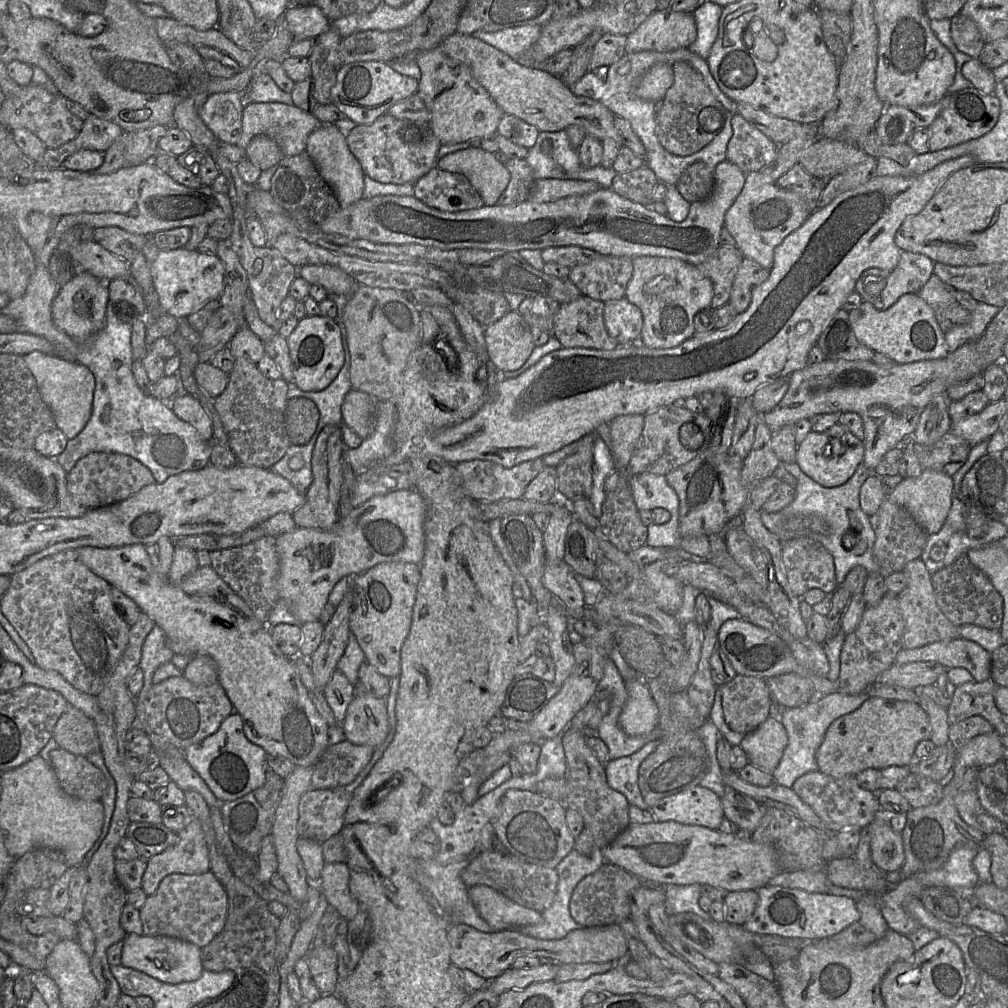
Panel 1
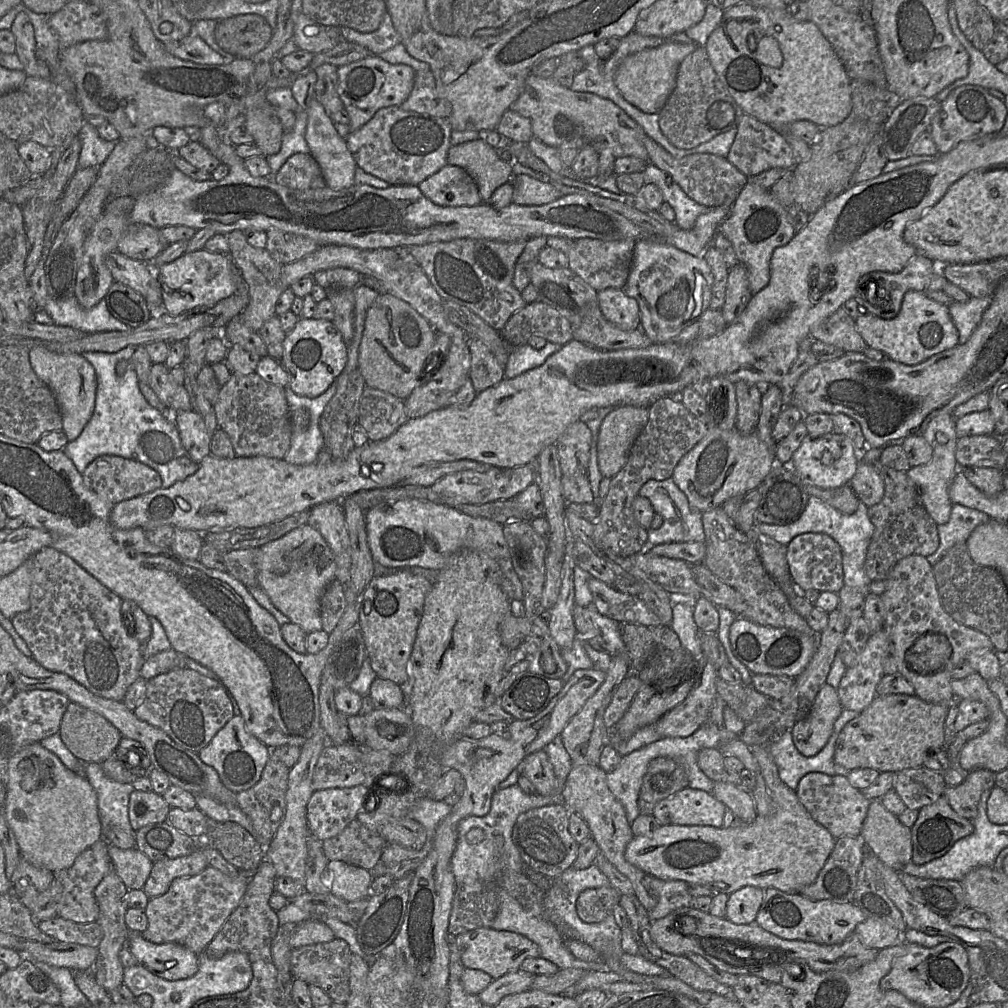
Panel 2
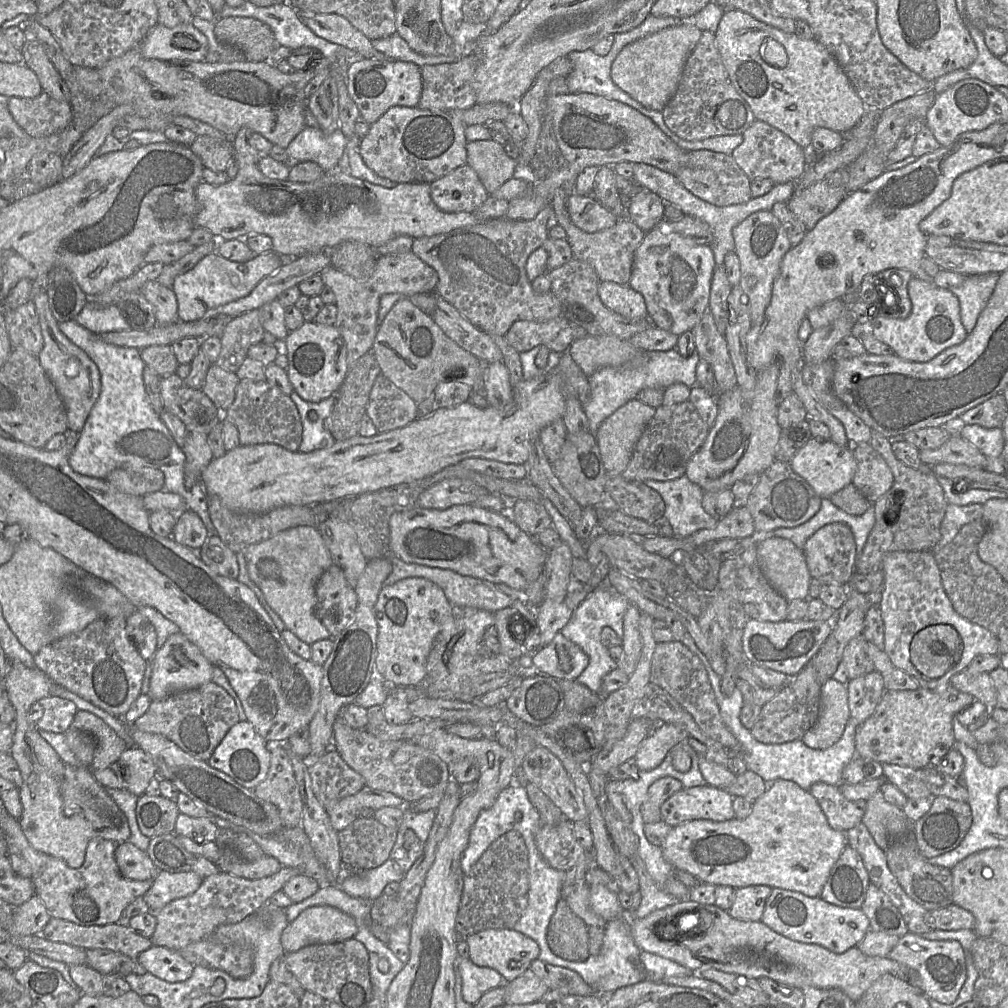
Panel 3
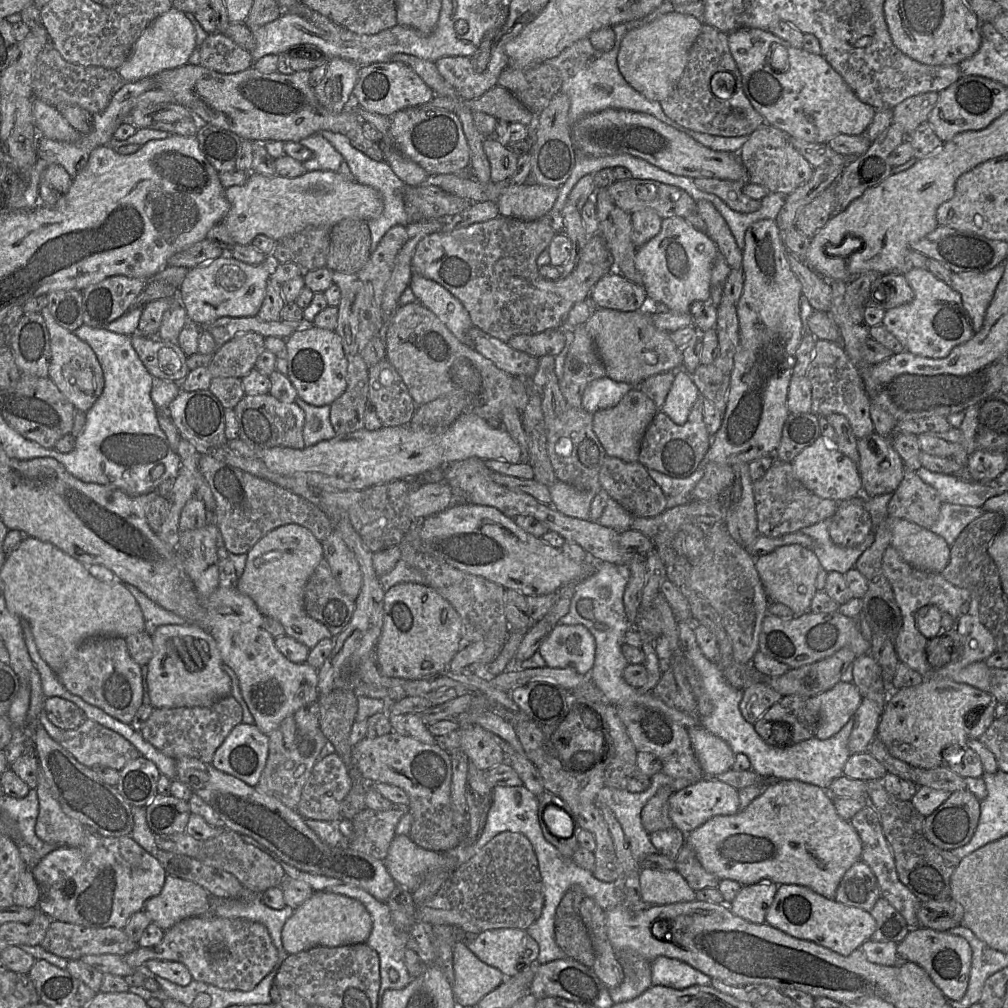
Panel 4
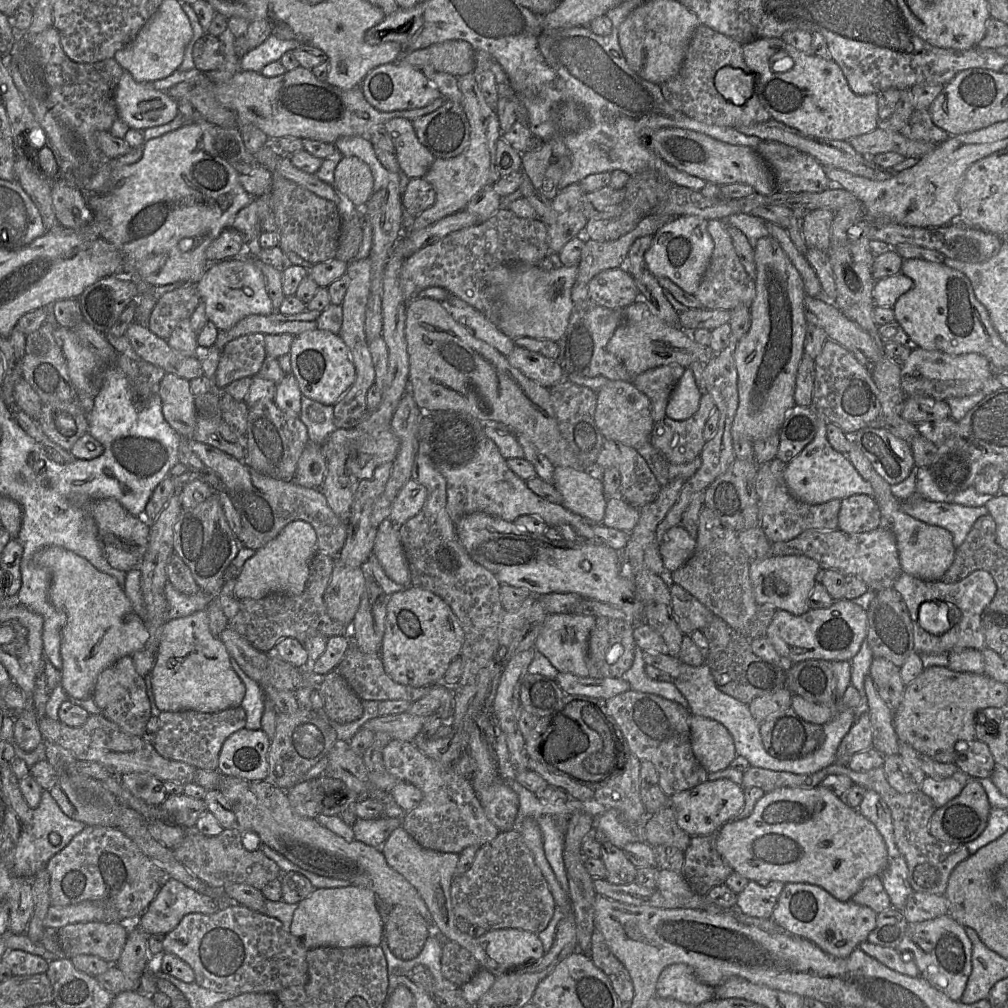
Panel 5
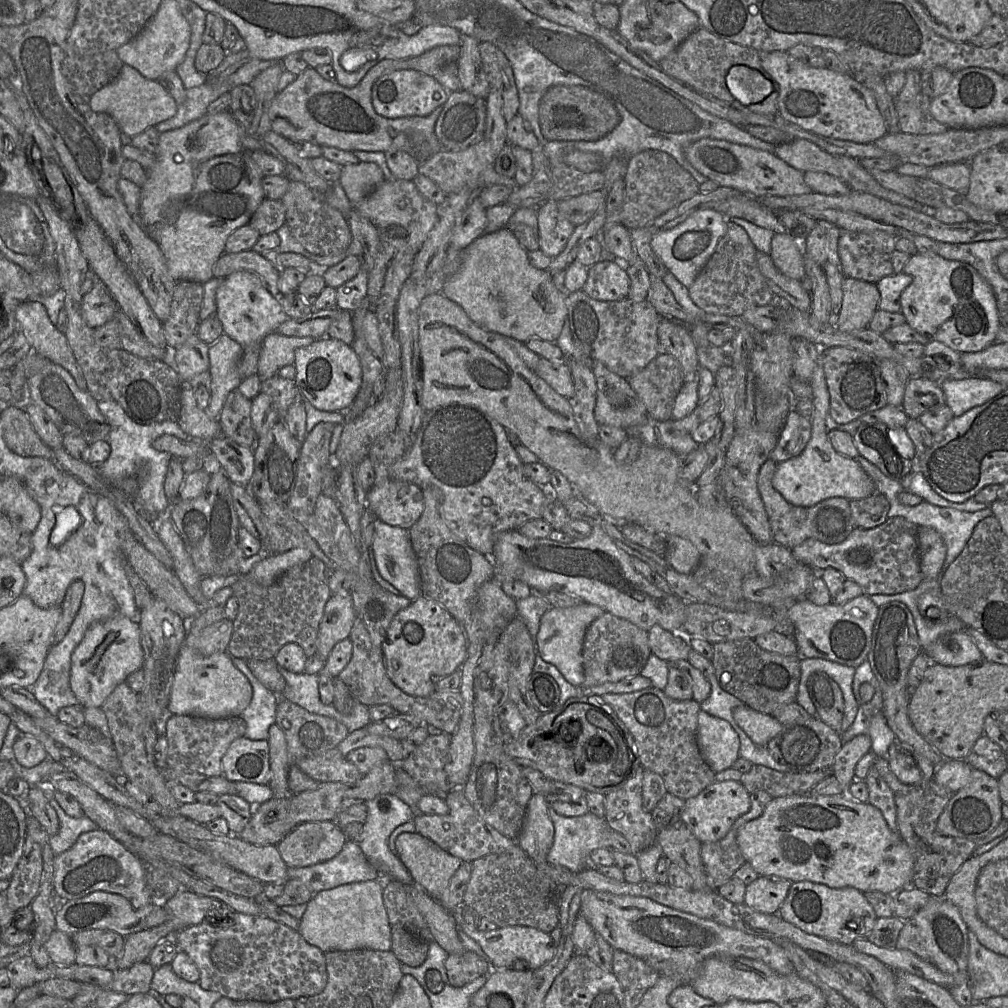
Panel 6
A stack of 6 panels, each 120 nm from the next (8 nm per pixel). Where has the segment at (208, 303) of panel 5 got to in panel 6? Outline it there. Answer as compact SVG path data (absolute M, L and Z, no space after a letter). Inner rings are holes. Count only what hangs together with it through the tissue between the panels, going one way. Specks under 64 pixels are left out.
M247 271L234 272L221 280L216 291L216 306L216 317L222 324L224 334L243 347L262 344L266 335L276 332L289 319L282 310L279 298L264 287L258 276Z

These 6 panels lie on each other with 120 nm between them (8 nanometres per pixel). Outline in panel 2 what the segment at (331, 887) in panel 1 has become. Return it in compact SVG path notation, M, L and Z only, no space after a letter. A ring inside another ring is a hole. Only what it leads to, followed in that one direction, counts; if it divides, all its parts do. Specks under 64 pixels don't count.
M329 860L325 871L325 880L328 881L330 893L347 903L355 902L370 895L369 886L372 874L343 861Z

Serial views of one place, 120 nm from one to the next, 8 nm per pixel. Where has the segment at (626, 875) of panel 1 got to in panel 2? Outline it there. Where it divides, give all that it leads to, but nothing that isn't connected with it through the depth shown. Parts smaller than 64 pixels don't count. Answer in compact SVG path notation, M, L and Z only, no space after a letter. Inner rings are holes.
M611 885L582 891L576 901L579 918L586 923L598 923L613 913L621 894Z

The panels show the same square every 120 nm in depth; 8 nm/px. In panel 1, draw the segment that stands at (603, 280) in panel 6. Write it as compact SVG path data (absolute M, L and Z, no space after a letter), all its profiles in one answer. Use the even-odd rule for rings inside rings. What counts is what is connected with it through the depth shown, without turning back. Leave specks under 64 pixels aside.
M624 297L604 302L603 321L609 336L615 339L619 346L628 345L637 340L643 325L640 309Z

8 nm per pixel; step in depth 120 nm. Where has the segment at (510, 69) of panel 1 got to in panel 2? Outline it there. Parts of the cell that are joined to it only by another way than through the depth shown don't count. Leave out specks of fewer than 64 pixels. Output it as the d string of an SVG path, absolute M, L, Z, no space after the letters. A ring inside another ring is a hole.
M531 73L510 109L527 118L533 135L548 146L577 149L589 146L598 153L609 150L615 158L631 156L648 162L647 150L643 145L643 138L647 135L625 111L609 99L593 93L573 91L552 77L540 78Z

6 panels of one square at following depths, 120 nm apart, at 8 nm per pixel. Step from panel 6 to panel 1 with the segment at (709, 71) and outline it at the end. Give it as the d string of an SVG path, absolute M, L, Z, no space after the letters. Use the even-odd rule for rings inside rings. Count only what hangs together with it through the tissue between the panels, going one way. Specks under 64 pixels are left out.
M678 61L673 65L674 80L671 87L667 90L664 98L659 102L659 111L655 116L655 134L669 153L677 156L689 156L701 150L723 129L727 113L734 113L727 110L723 104L718 101L706 85L703 76L688 62Z

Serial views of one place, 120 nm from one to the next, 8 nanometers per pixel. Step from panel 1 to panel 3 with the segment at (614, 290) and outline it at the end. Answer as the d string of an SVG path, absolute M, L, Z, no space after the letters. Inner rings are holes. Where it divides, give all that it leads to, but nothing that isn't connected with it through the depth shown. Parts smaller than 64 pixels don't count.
M559 188L556 190L549 206L556 217L557 223L566 231L566 240L573 253L573 259L590 264L594 268L600 282L610 281L621 285L628 284L632 273L635 252L646 233L627 217L619 218L618 222L611 228L595 233L584 232L571 222L566 209L566 200L565 191L563 188Z

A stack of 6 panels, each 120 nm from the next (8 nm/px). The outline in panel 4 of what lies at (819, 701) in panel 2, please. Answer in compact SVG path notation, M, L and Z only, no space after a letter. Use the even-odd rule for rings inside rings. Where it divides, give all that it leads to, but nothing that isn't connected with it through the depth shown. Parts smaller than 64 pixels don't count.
M842 681L817 696L808 697L806 707L818 717L815 737L826 740L837 734L854 716L862 698L859 689L852 682Z

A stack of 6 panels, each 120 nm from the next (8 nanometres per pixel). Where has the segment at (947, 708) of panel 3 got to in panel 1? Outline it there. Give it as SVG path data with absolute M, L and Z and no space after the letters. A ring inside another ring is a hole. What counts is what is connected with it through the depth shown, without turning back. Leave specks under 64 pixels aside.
M870 697L859 709L834 720L816 752L818 771L840 778L866 769L913 766L917 744L930 739L927 714L917 703Z

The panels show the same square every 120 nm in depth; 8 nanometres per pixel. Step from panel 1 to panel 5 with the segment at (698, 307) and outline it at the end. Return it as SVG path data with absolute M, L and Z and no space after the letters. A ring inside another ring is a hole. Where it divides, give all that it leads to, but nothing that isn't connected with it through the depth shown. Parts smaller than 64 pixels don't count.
M678 216L662 226L652 237L652 242L644 254L646 269L656 278L666 277L685 292L694 295L709 265L714 242L707 231L708 220L699 216Z

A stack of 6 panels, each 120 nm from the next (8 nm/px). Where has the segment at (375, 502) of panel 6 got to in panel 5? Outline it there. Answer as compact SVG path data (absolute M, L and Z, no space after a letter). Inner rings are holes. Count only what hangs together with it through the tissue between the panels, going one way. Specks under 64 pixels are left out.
M410 480L398 493L388 519L394 525L403 525L422 510L426 499L426 488Z

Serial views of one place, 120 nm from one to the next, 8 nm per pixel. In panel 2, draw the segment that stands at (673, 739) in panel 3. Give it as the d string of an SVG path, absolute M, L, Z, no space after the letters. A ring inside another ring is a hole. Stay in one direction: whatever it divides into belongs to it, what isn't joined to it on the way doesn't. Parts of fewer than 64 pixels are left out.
M707 659L698 682L687 698L655 723L656 731L662 738L688 737L707 722L715 697L718 696L716 670Z

